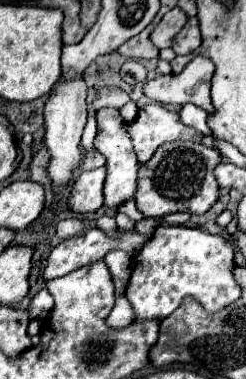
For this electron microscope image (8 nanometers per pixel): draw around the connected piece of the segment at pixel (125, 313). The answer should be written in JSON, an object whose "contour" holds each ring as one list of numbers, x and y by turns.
{"contour":[[123,295,123,297,117,299,111,315,107,317,107,325,109,325,109,327,115,327,115,329,123,329,123,327,127,327,133,319,135,319,135,311,131,309,131,303,129,303,127,297]]}

